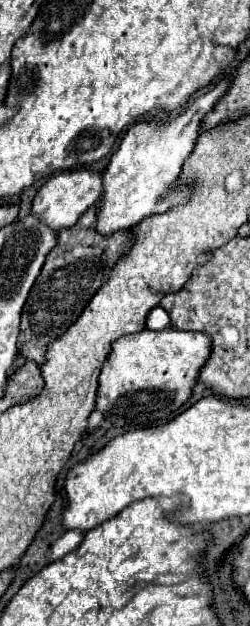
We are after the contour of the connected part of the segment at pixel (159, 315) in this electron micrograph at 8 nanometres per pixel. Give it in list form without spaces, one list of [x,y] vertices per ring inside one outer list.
[[[154,307],[148,315],[148,329],[164,329],[170,327],[170,315],[166,315],[166,311],[162,307]]]

